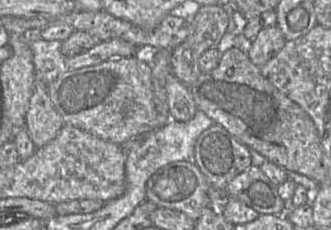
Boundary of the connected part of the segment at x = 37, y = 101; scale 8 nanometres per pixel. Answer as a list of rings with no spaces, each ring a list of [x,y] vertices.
[[[36,78],[25,118],[25,127],[36,148],[53,140],[65,124],[49,97],[47,86]]]

